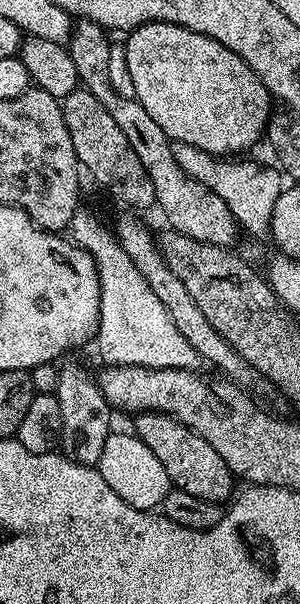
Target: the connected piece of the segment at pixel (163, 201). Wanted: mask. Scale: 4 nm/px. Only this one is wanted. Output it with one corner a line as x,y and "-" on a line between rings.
77,20
72,23
67,47
75,64
75,72
78,73
78,83
91,91
101,101
103,108
111,112
111,120
123,128
127,144
131,144
135,156
139,156
143,168
147,168
147,176
151,176
151,184
155,187
155,206
161,209
162,216
169,221
168,229
183,236
191,236
191,240
203,240
203,244
232,247
232,242
239,235
239,227
233,219
231,208
227,208
227,204
223,204
223,200
219,200
211,188
187,176
187,172
175,164
173,142
167,132
155,124
147,108
143,108
136,98
124,98
111,88
111,39
108,37
110,35
105,27
94,22

